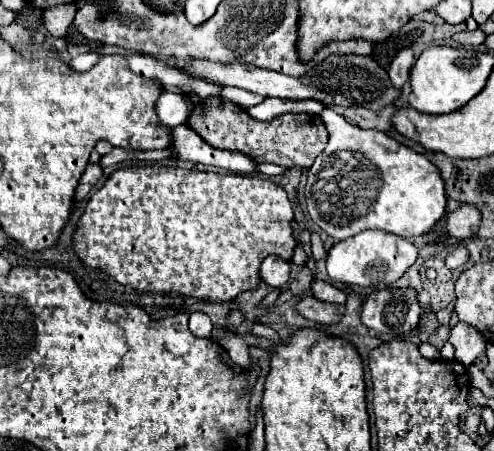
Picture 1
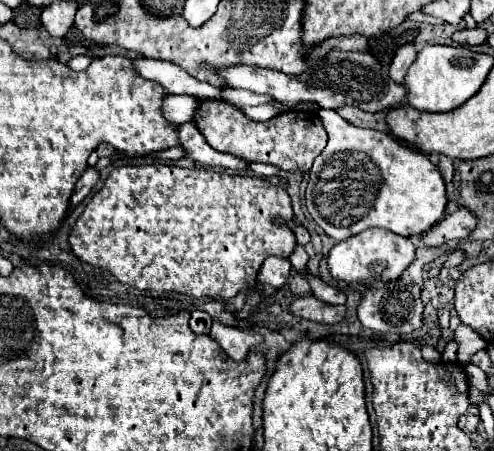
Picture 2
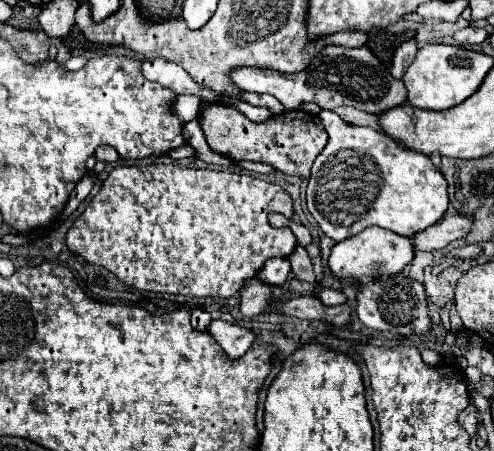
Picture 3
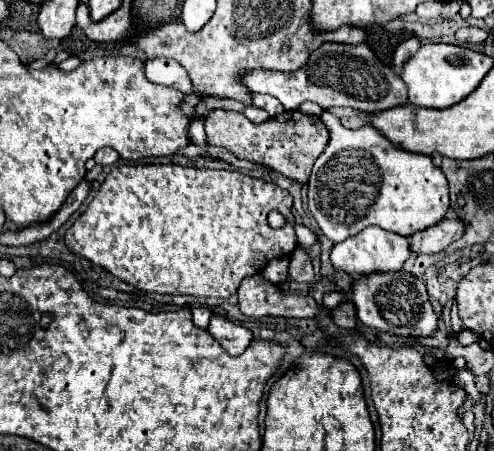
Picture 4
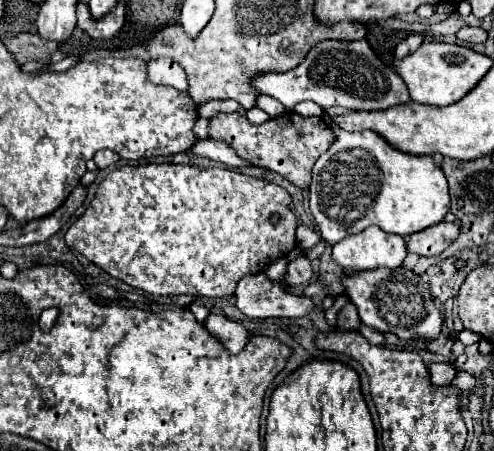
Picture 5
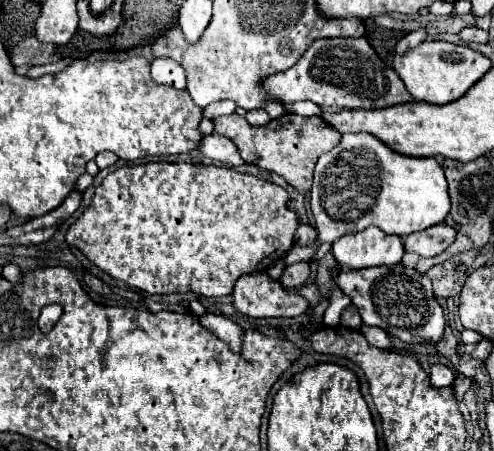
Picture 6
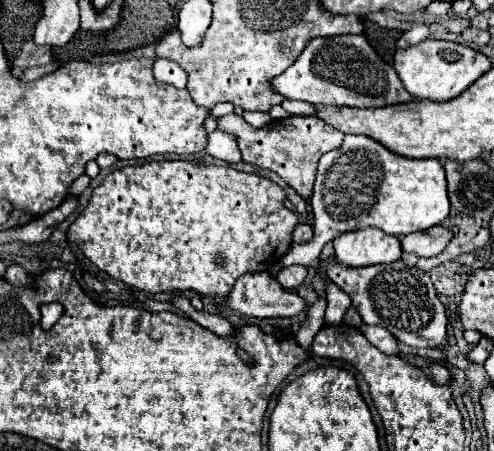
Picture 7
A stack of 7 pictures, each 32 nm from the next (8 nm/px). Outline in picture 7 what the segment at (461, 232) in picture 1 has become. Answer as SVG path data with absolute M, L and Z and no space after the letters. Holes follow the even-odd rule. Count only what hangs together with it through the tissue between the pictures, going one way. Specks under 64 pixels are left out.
M434 226L424 232L416 232L400 238L402 250L408 254L412 252L416 256L436 256L446 248L450 240L452 240L452 230L444 226Z

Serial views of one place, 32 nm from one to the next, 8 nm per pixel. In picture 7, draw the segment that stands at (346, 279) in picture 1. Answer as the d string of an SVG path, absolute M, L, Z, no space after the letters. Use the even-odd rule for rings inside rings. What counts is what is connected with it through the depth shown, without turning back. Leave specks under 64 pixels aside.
M378 228L344 232L334 240L334 250L340 264L354 268L370 264L390 264L402 256L400 240Z

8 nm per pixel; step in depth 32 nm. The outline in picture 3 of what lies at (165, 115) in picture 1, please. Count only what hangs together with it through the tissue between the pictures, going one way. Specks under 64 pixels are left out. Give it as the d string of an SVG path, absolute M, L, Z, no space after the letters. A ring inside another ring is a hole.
M178 96L176 102L172 104L172 110L178 114L178 118L188 122L198 118L198 104L200 104L198 96Z

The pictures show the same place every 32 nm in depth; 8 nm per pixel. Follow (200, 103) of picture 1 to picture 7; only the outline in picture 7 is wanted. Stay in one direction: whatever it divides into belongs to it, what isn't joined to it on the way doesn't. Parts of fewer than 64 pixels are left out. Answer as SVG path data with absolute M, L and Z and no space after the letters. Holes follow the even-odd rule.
M228 114L218 120L218 128L238 136L238 146L242 150L244 162L276 172L304 198L312 196L320 156L330 152L332 148L338 148L344 140L344 134L340 130L324 124L324 120L316 116L290 116L284 120L274 120L264 128L252 128L244 122L242 116Z

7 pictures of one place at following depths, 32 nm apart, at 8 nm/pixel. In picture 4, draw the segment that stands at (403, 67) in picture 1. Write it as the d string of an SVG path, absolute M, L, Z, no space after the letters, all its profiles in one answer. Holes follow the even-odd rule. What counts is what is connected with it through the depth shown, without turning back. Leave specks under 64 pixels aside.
M412 36L412 38L404 40L404 42L396 48L396 52L394 52L394 72L396 72L396 74L400 74L400 66L402 66L418 48L420 48L420 38L418 38L418 36Z

